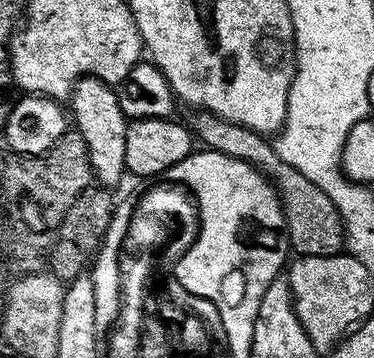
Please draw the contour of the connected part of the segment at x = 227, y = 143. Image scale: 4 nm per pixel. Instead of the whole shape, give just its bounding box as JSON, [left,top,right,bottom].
[190,110,345,257]

